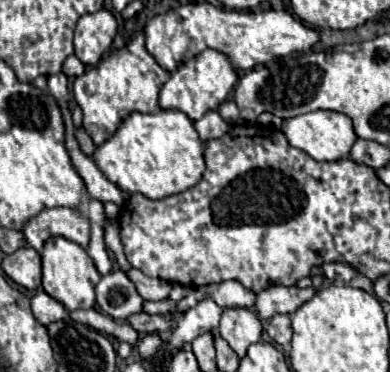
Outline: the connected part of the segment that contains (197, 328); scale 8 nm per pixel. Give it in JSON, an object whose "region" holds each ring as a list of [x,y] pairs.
{"region":[[[202,300],[194,308],[186,310],[184,316],[180,318],[178,326],[174,328],[172,336],[168,338],[162,354],[170,356],[170,354],[178,352],[184,344],[192,342],[196,336],[216,330],[222,312],[224,310],[214,300]]]}

